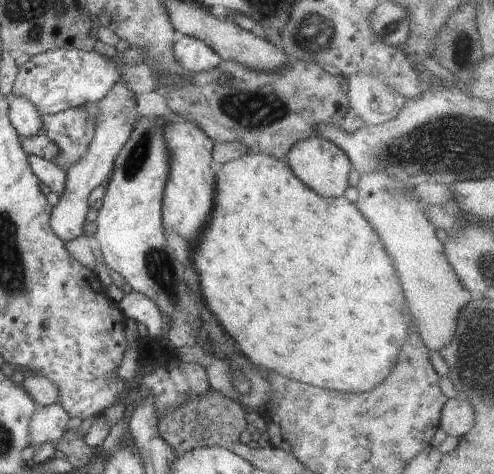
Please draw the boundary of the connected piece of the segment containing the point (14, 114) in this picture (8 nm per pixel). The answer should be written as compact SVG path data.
M12 96L9 100L9 119L20 137L38 134L43 126L41 114L25 96Z

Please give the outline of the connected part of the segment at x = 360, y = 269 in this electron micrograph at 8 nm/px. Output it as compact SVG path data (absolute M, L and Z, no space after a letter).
M246 152L237 159L226 161L215 173L215 177L214 204L210 213L212 218L206 222L202 236L196 240L192 262L199 276L200 296L225 334L232 338L236 350L255 369L264 366L286 378L294 378L312 386L322 386L330 390L334 388L338 392L366 392L380 384L394 366L394 358L398 356L403 342L406 341L408 331L414 329L414 326L407 311L404 312L405 299L402 300L403 290L396 278L396 270L390 264L390 258L386 256L380 238L358 212L358 208L350 204L345 196L342 198L318 196L293 173L286 159L277 159L262 153Z

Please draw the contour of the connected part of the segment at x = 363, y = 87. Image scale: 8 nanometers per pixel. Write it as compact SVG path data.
M354 75L347 80L347 97L366 125L377 125L392 120L405 107L406 99L398 92L392 92L377 77Z

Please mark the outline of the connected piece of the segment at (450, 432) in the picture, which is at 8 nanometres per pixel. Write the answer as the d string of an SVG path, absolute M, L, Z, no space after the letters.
M456 398L447 399L442 407L442 418L440 426L447 436L464 436L473 427L474 409L473 402L457 400Z

